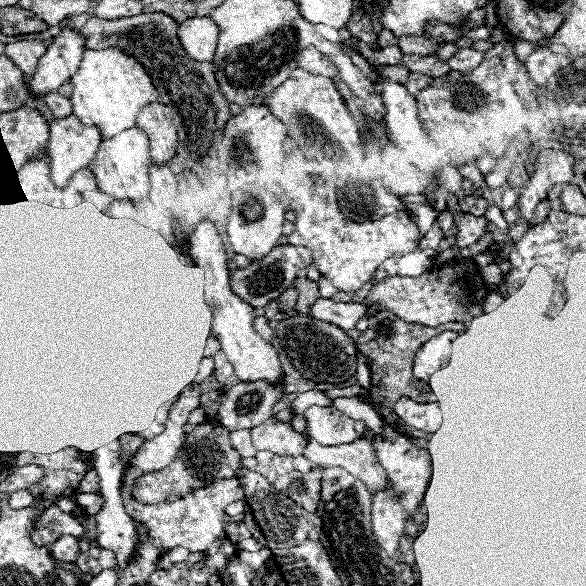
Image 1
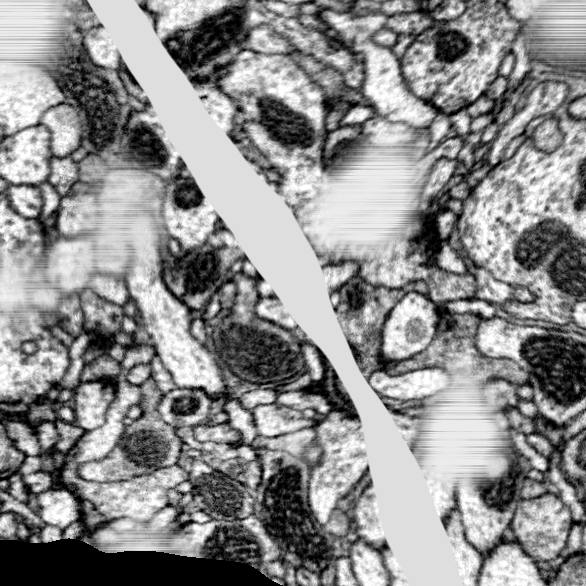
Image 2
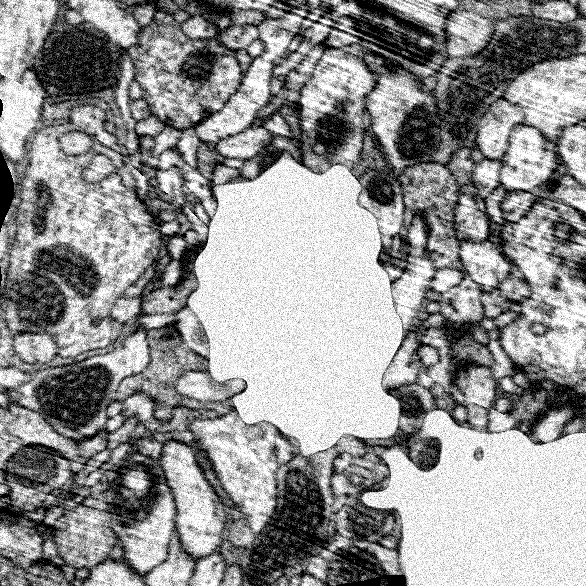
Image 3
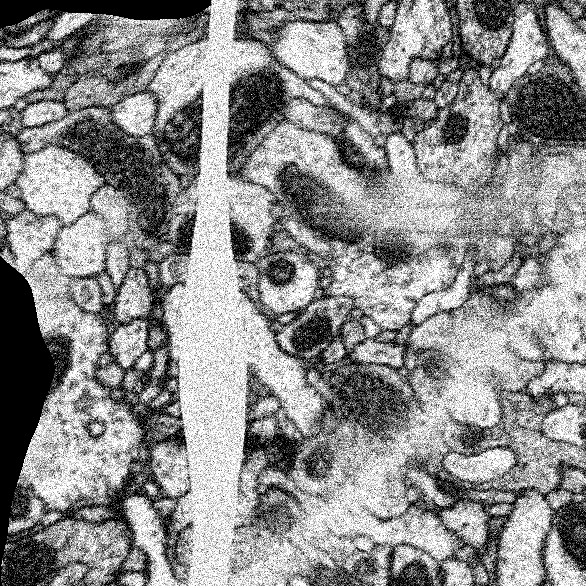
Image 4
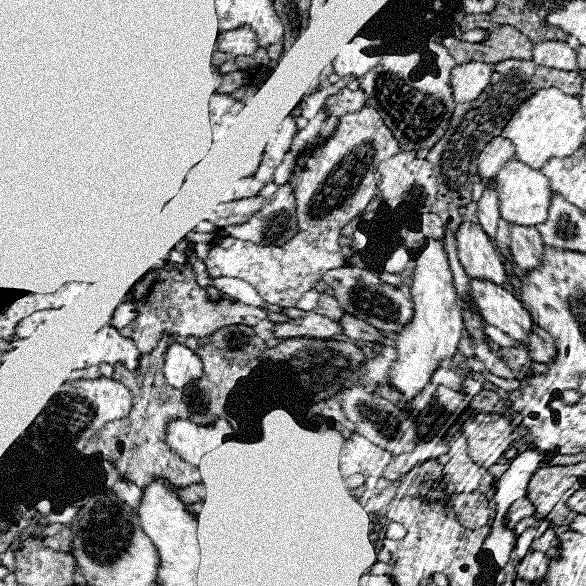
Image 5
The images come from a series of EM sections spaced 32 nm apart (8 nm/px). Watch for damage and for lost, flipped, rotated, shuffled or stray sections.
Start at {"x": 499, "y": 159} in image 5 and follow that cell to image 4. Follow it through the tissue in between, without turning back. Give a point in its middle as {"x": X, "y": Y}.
{"x": 107, "y": 203}

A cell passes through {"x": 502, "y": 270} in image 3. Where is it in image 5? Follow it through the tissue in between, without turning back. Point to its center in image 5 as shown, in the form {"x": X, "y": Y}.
{"x": 495, "y": 305}

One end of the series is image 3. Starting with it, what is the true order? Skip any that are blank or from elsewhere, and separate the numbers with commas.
3, 2, 1, 4, 5

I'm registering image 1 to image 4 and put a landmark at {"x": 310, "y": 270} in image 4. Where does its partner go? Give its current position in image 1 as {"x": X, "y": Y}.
{"x": 278, "y": 211}

